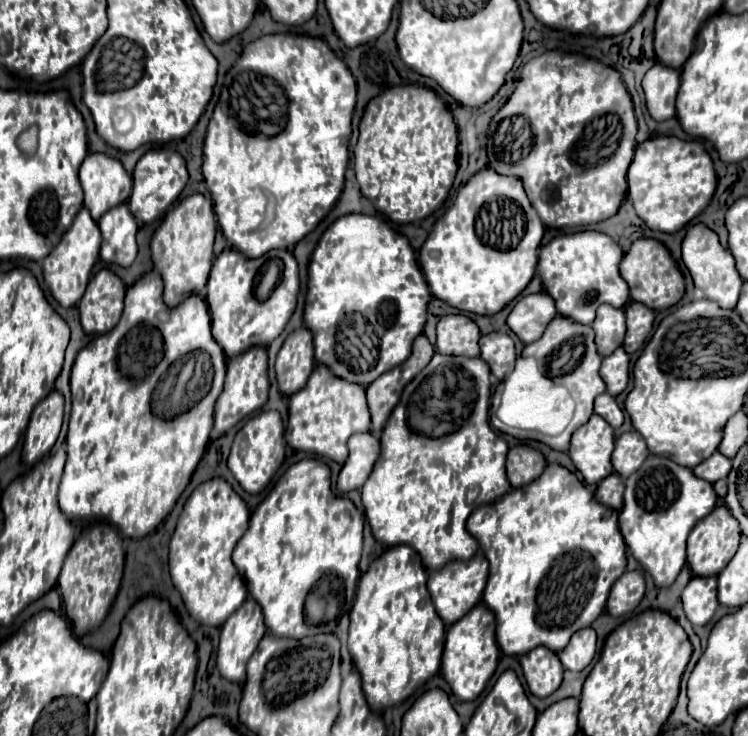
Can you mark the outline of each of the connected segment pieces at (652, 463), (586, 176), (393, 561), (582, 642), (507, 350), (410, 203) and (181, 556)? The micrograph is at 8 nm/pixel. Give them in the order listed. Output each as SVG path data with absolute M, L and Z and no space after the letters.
M650 454L644 460L644 466L630 474L626 478L626 492L624 492L624 508L620 510L620 532L632 552L632 556L640 562L640 566L654 578L654 584L658 588L670 586L676 576L680 574L684 562L686 562L686 538L694 524L702 518L706 518L714 506L716 506L716 492L710 482L704 482L702 478L696 478L690 468L676 464L668 456L656 456Z
M548 50L532 58L524 66L516 90L490 122L487 143L490 162L495 161L494 148L490 146L492 142L490 134L496 131L496 126L503 119L515 115L523 116L530 124L535 139L532 154L528 154L528 158L524 158L520 166L496 166L496 170L500 170L500 174L514 174L524 182L526 194L534 210L538 212L540 220L550 228L564 228L564 226L586 226L614 216L626 196L628 188L626 172L634 156L636 130L638 130L634 104L622 82L620 72L616 72L610 66L604 66L594 58L586 58L580 54L566 54L562 50Z
M392 546L370 564L358 582L350 612L348 650L360 672L362 690L372 712L406 700L440 668L446 628L432 606L426 578L416 550Z
M584 628L584 630L578 630L576 634L572 634L568 646L564 650L560 650L558 656L566 670L580 672L592 662L594 652L596 652L596 632L594 632L594 628Z
M490 332L480 338L480 350L482 358L488 362L490 372L498 378L504 380L512 370L514 370L514 340L508 334L502 332Z
M400 84L368 102L354 146L356 182L382 214L396 224L426 218L446 200L458 170L458 130L434 90Z
M212 478L196 486L184 504L170 540L170 574L190 616L206 626L222 626L246 600L246 584L230 556L248 528L250 510L224 478Z

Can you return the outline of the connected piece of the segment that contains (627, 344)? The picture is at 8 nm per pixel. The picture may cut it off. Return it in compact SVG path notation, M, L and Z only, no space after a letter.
M630 302L624 308L624 312L626 312L626 326L628 326L624 338L624 350L632 354L644 346L654 324L654 312L642 302Z

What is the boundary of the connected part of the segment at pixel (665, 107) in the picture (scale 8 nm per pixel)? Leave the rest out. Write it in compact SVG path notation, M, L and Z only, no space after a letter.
M656 62L644 76L642 88L646 94L646 106L654 120L662 122L676 114L674 102L680 86L680 72L676 68Z

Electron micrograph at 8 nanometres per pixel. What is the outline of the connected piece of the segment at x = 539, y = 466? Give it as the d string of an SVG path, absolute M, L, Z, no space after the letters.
M518 444L510 448L506 458L506 474L512 488L520 488L536 480L542 474L544 466L546 466L546 460L542 452L526 444Z

